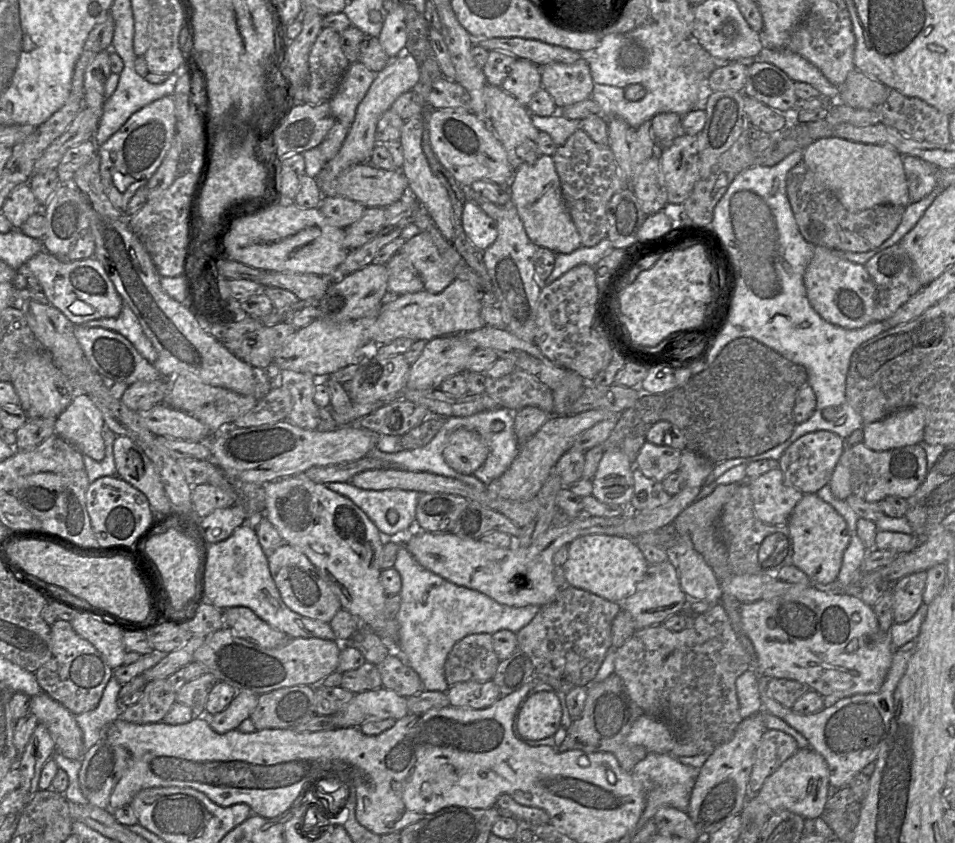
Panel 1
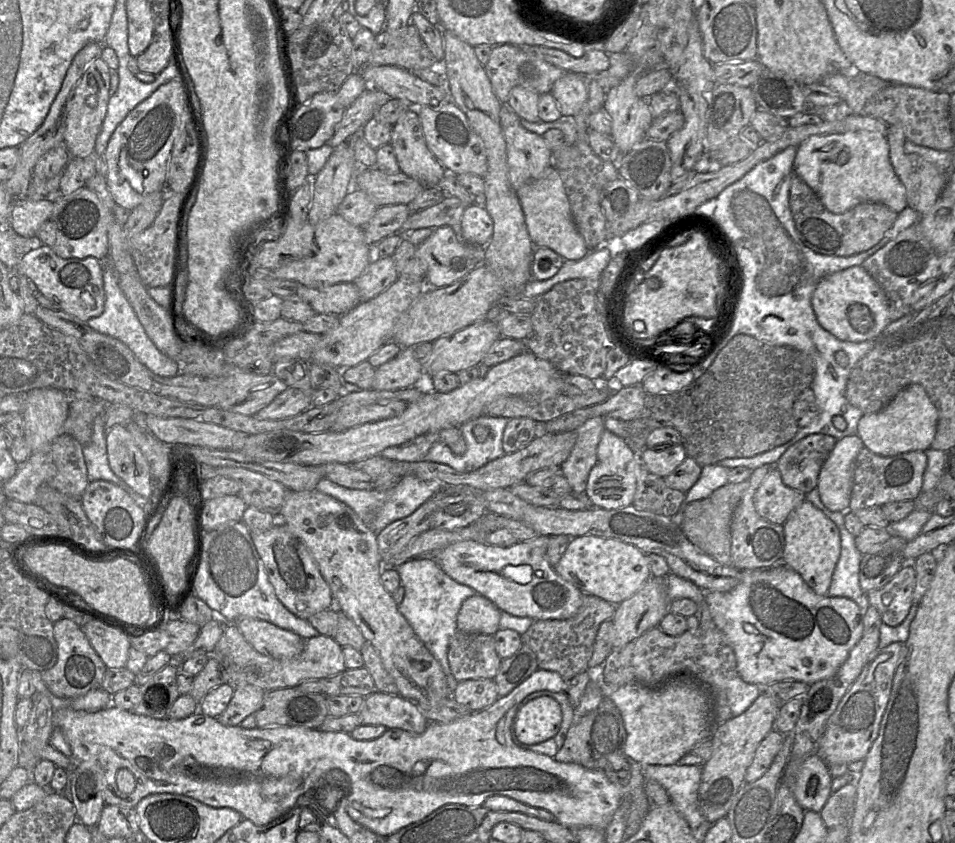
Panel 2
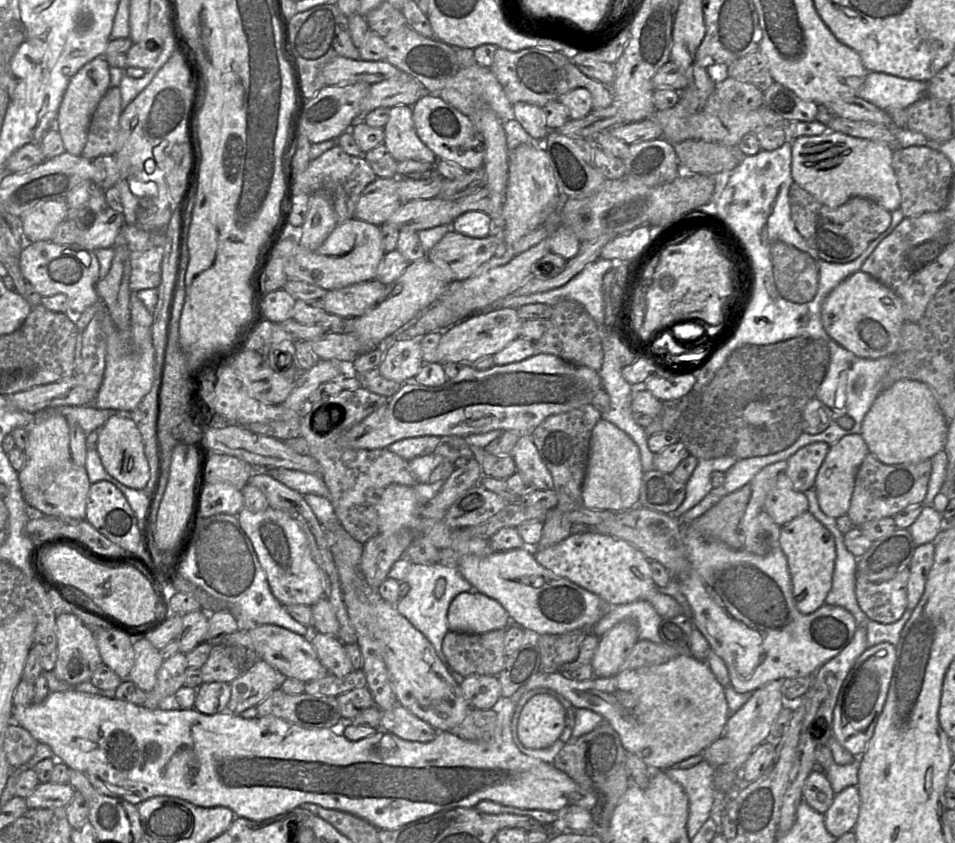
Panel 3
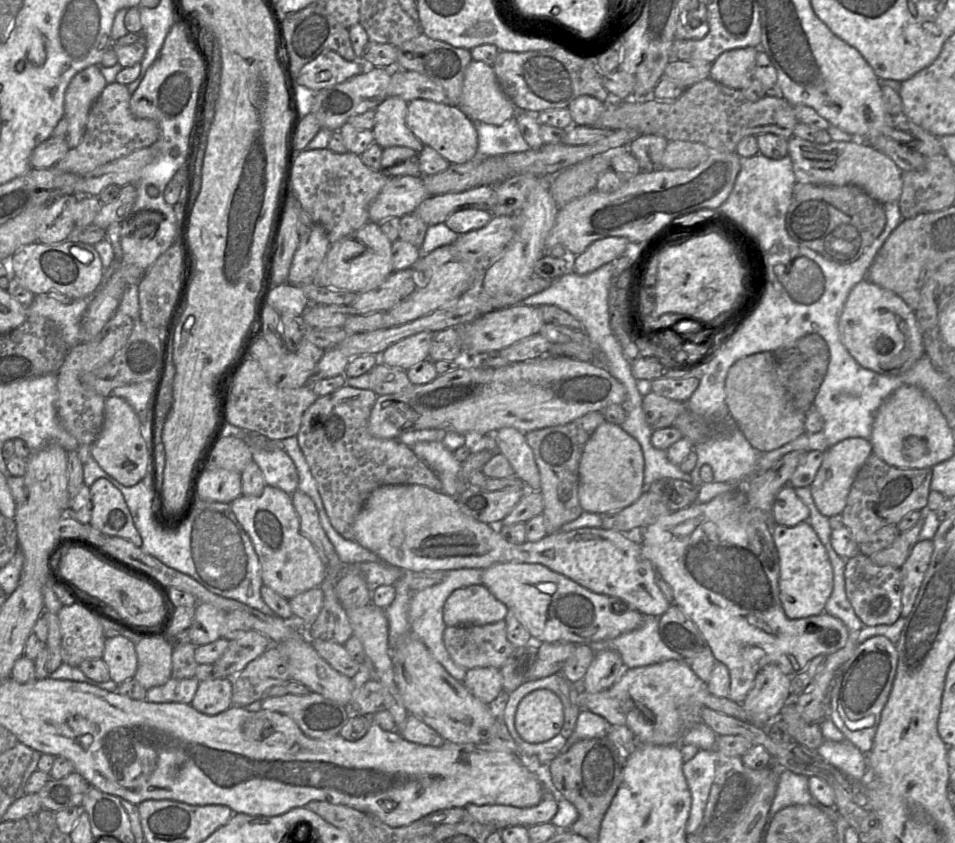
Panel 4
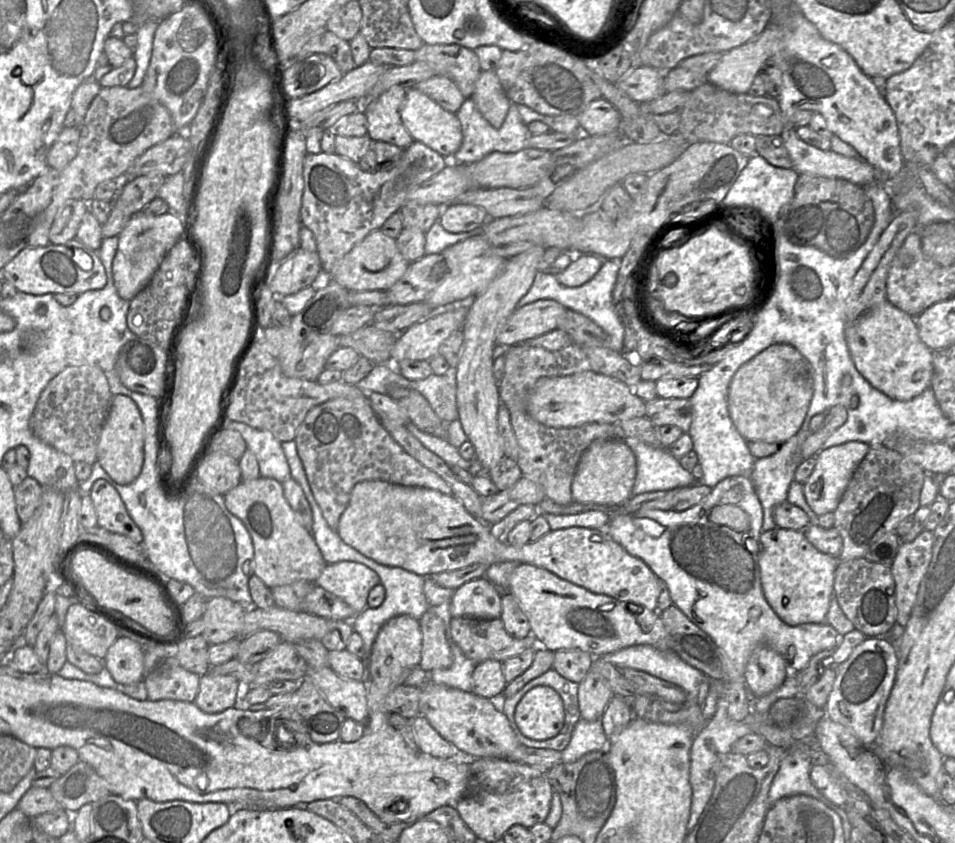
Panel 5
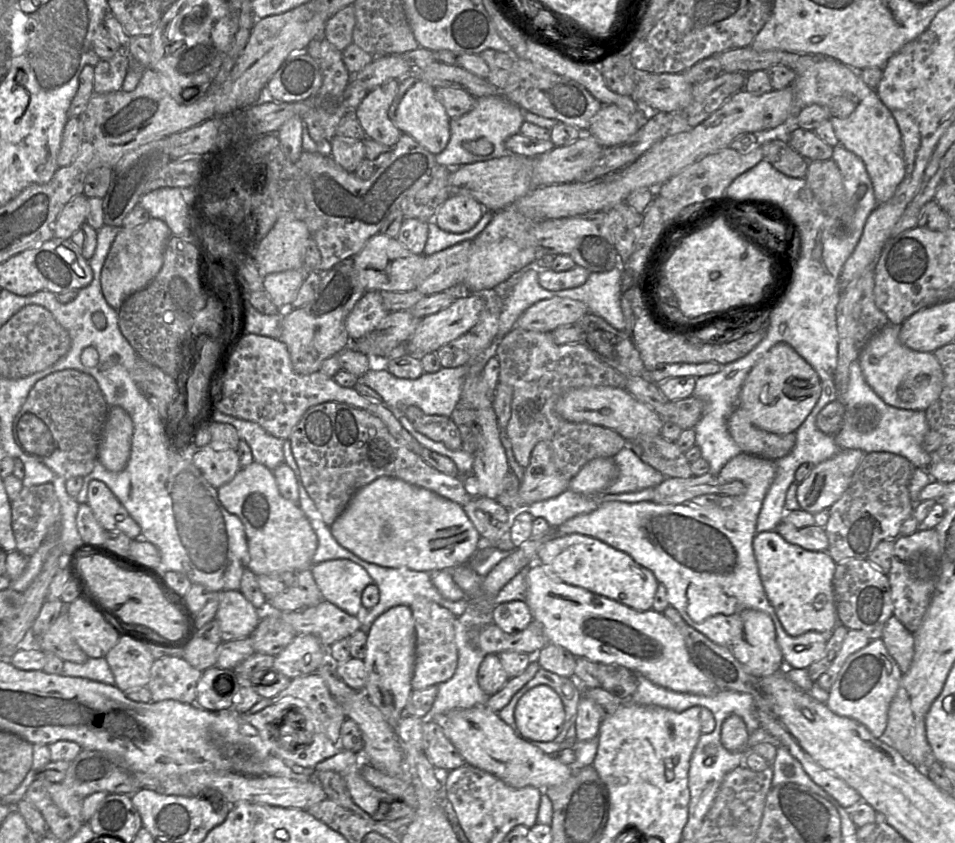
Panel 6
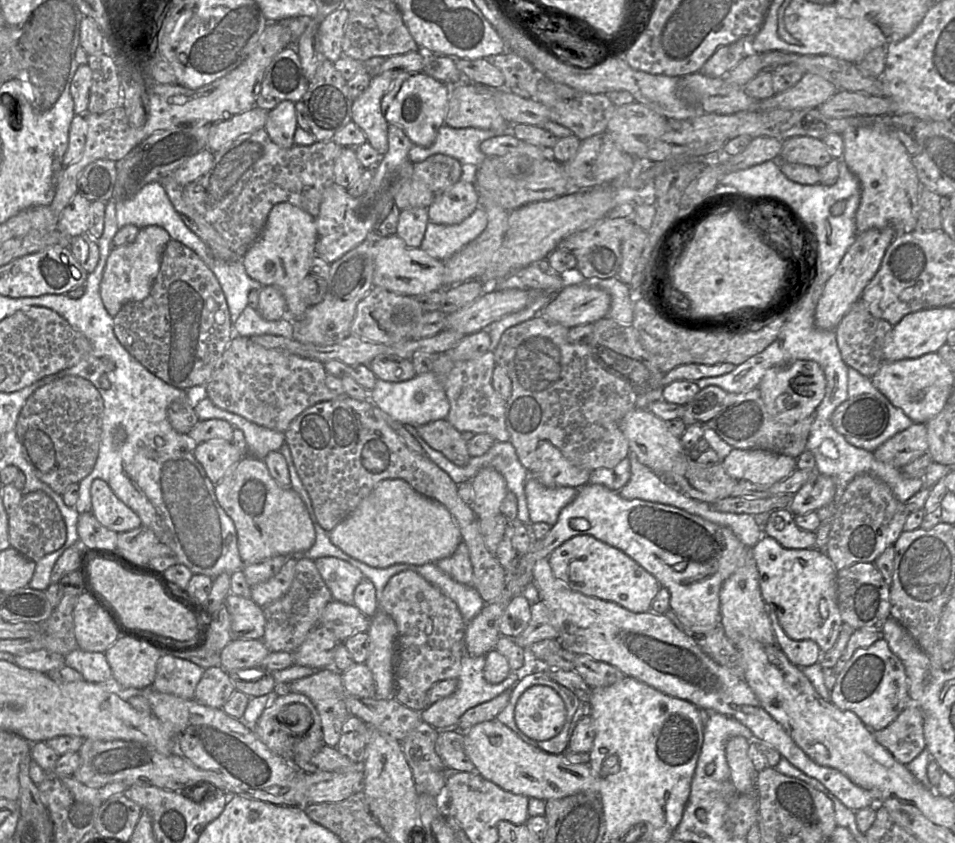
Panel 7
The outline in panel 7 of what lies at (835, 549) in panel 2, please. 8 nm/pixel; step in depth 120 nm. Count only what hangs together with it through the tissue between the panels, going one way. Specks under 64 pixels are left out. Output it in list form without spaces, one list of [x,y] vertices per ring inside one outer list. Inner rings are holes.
[[[763,535],[751,548],[759,585],[767,607],[777,615],[785,633],[793,640],[812,640],[822,653],[835,644],[842,626],[837,600],[837,569],[824,550],[817,548],[787,549],[775,539]],[[825,599],[827,618],[821,616],[820,600]]]

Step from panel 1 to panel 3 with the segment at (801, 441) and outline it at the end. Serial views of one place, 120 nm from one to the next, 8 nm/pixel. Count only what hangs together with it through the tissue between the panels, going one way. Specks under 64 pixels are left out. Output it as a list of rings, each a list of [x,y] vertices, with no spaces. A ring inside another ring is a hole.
[[[814,442],[800,448],[787,460],[785,474],[795,490],[805,492],[814,487],[817,472],[829,449],[830,445],[825,442]]]

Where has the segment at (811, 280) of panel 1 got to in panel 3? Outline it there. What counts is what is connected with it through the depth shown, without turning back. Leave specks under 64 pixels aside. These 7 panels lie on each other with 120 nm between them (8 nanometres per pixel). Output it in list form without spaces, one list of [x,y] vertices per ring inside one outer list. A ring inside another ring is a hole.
[[[861,270],[827,295],[821,306],[821,322],[837,344],[857,357],[878,359],[900,351],[900,332],[905,323],[901,300],[890,288]]]

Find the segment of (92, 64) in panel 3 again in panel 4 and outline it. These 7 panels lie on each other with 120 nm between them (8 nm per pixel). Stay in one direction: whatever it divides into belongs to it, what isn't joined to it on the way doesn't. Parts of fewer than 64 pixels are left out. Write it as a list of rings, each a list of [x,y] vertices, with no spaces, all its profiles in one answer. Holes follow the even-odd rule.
[[[91,65],[77,73],[68,84],[64,95],[64,118],[68,121],[66,141],[70,149],[75,148],[85,132],[89,111],[107,85],[99,65]]]

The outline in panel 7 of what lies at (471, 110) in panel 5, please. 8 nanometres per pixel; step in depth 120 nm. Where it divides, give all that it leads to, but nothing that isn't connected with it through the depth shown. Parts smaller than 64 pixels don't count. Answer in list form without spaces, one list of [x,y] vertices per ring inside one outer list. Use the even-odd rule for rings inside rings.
[[[442,125],[437,133],[437,137],[433,144],[429,147],[423,147],[419,145],[413,145],[413,147],[409,151],[409,159],[413,163],[424,161],[431,155],[435,154],[444,154],[450,157],[457,159],[461,165],[480,165],[487,156],[480,150],[480,145],[483,141],[498,136],[503,135],[506,132],[510,132],[507,130],[484,130],[473,127],[466,128],[452,128],[447,125]]]

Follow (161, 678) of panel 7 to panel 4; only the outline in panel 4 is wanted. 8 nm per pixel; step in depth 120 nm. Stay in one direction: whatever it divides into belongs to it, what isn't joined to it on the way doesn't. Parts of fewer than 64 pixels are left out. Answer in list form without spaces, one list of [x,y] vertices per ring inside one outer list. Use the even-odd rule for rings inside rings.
[[[174,678],[160,686],[147,690],[146,700],[153,703],[177,702],[190,704],[197,690],[199,680],[191,678]]]

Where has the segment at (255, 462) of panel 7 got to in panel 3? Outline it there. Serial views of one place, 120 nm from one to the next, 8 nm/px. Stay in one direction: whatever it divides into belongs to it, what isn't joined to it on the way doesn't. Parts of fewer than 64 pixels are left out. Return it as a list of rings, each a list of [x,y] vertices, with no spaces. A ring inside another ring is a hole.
[[[269,506],[259,512],[244,507],[237,518],[266,573],[272,594],[281,604],[312,606],[324,597],[324,576],[312,558],[305,533],[292,517]]]

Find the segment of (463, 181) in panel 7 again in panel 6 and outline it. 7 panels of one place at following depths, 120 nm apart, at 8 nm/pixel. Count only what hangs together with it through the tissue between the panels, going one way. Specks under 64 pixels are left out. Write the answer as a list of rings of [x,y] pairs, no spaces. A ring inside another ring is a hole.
[[[450,195],[438,208],[433,221],[444,231],[463,233],[472,229],[483,213],[483,206],[473,197]]]

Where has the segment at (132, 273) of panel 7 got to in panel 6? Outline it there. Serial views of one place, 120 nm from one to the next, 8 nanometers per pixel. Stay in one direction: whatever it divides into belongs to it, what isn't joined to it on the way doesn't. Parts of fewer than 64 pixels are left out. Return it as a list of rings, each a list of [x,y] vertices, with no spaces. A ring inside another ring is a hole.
[[[150,218],[134,228],[120,228],[100,274],[101,291],[110,307],[118,311],[130,295],[149,285],[162,267],[164,250],[171,236],[168,225],[158,218]]]

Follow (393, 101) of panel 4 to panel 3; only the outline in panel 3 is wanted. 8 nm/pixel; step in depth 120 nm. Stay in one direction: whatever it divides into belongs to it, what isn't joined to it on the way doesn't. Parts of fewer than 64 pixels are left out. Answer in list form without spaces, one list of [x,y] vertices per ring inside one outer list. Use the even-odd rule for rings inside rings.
[[[411,106],[391,107],[383,130],[383,144],[397,162],[417,160],[435,164],[436,155],[421,141],[415,131]]]

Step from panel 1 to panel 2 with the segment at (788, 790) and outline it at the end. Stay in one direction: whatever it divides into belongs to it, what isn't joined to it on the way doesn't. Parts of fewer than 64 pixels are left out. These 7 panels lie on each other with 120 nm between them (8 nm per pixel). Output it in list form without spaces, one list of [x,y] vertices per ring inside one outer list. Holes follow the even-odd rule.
[[[815,753],[801,763],[790,789],[805,811],[819,813],[832,794],[831,782],[826,761],[819,753]]]

